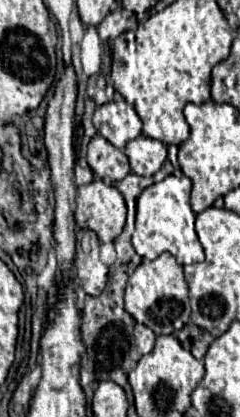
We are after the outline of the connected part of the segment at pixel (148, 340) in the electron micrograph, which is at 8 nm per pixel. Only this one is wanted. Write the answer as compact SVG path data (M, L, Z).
M137 325L135 327L135 341L137 341L137 349L139 349L141 355L145 355L145 353L149 353L153 349L155 339L157 337L149 327L145 327L145 325Z

